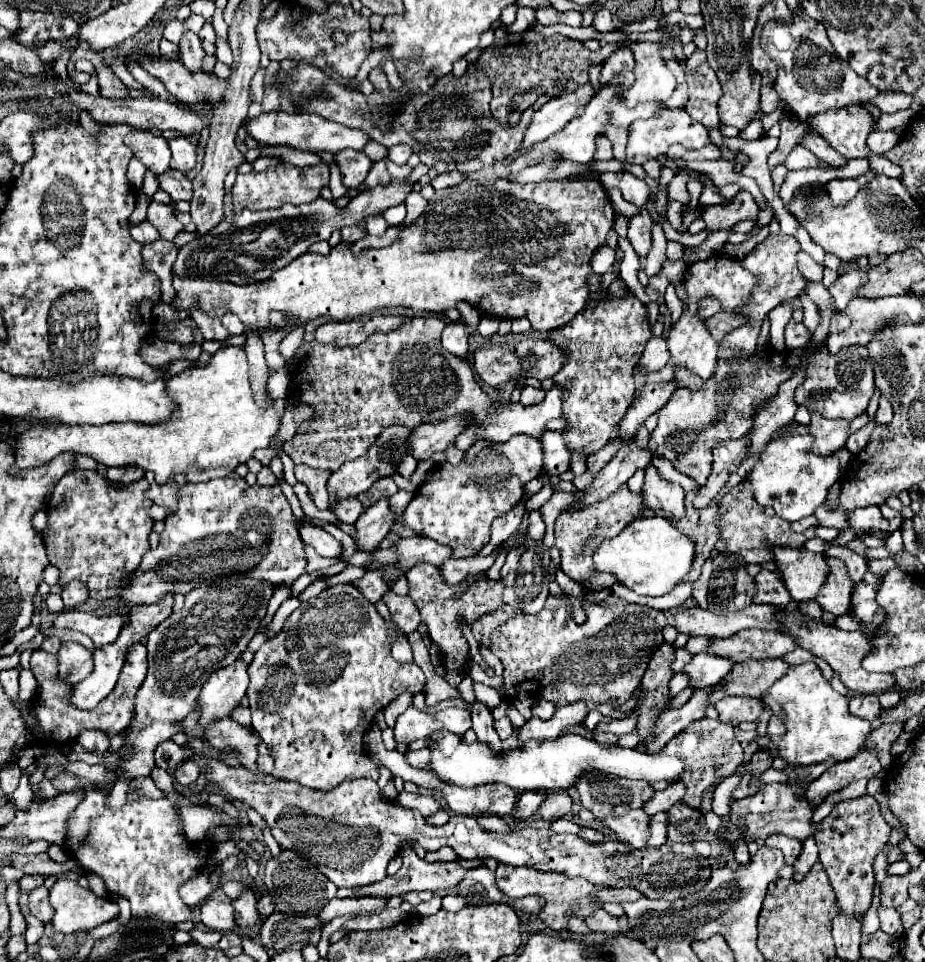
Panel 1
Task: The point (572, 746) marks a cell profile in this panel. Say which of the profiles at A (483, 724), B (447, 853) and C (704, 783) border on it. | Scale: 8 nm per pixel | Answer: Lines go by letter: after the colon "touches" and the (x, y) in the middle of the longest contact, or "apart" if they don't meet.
A: touches (489, 744)
B: apart
C: touches (682, 758)

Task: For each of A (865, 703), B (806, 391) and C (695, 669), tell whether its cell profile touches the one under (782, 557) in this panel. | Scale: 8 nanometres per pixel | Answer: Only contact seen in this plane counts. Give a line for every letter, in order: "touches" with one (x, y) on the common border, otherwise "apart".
A: apart
B: apart
C: apart

